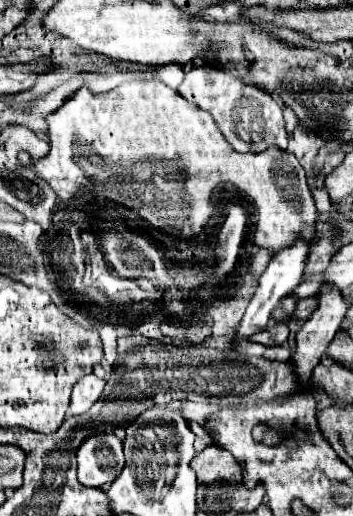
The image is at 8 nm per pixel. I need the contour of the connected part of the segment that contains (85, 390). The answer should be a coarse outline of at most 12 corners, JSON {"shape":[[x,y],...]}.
{"shape":[[91,373],[75,385],[69,415],[87,413],[105,381]]}

